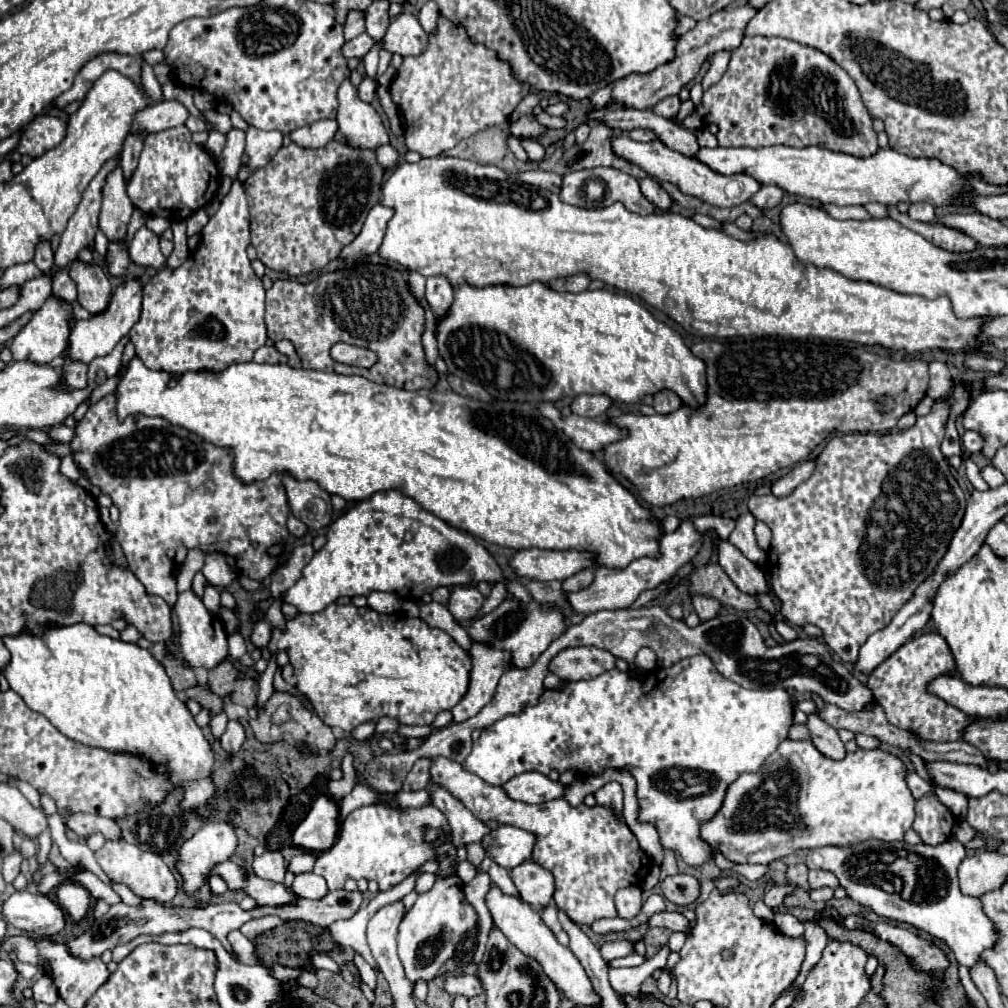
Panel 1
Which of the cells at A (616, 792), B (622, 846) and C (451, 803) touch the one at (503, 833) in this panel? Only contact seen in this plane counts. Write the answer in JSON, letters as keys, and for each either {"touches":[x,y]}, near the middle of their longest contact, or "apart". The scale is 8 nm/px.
{"A":"apart","B":{"touches":[524,830]},"C":{"touches":[488,836]}}

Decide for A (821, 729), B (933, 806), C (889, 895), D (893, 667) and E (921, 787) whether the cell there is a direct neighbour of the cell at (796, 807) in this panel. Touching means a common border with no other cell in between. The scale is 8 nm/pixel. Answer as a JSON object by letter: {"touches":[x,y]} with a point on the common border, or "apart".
{"A":{"touches":[825,754]},"B":{"touches":[915,813]},"C":{"touches":[855,844]},"D":"apart","E":{"touches":[909,786]}}

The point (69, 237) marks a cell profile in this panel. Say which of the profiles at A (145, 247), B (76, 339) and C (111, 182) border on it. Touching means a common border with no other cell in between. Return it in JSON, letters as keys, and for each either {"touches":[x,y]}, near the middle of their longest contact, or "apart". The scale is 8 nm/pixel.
{"A":"apart","B":"apart","C":{"touches":[101,194]}}

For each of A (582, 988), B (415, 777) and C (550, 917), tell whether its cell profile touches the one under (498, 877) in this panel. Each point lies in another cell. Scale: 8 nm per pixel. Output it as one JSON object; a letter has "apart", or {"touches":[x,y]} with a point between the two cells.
{"A":{"touches":[502,890]},"B":"apart","C":"apart"}

